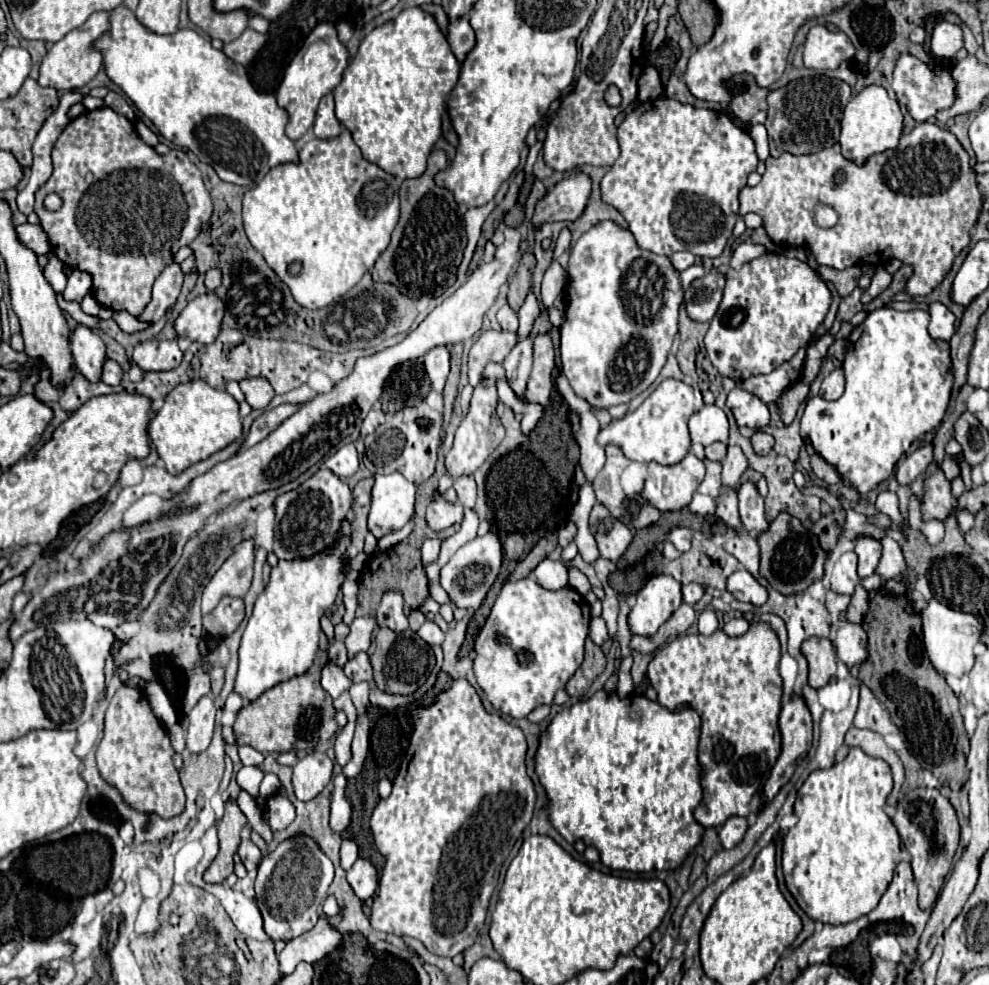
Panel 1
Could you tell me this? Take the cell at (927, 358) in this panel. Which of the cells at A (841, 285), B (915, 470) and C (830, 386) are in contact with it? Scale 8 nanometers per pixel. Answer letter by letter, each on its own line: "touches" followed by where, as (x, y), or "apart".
A: apart
B: touches (897, 463)
C: touches (843, 391)

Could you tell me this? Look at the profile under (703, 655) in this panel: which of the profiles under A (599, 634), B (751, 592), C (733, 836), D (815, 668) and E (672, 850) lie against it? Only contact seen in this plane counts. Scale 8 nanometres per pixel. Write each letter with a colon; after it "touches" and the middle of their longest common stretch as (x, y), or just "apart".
A: apart
B: apart
C: touches (732, 816)
D: apart
E: touches (697, 753)

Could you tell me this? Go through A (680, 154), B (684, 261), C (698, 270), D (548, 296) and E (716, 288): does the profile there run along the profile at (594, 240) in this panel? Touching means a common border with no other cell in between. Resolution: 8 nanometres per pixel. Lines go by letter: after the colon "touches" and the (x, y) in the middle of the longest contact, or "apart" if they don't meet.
A: touches (645, 249)
B: touches (673, 266)
C: touches (681, 281)
D: touches (567, 279)
E: touches (683, 296)

